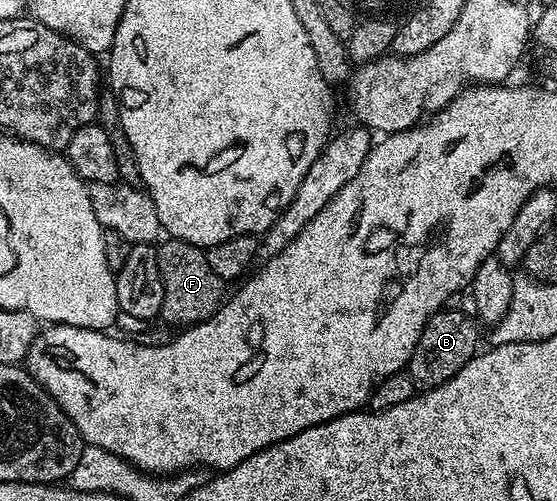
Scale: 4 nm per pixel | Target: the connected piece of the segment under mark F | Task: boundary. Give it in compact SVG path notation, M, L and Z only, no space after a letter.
M169 238L157 246L157 259L159 276L163 280L160 317L166 318L171 325L188 328L199 322L206 322L226 301L227 284L222 278L215 276L211 264L207 264L207 256L202 247L192 246L178 238Z

